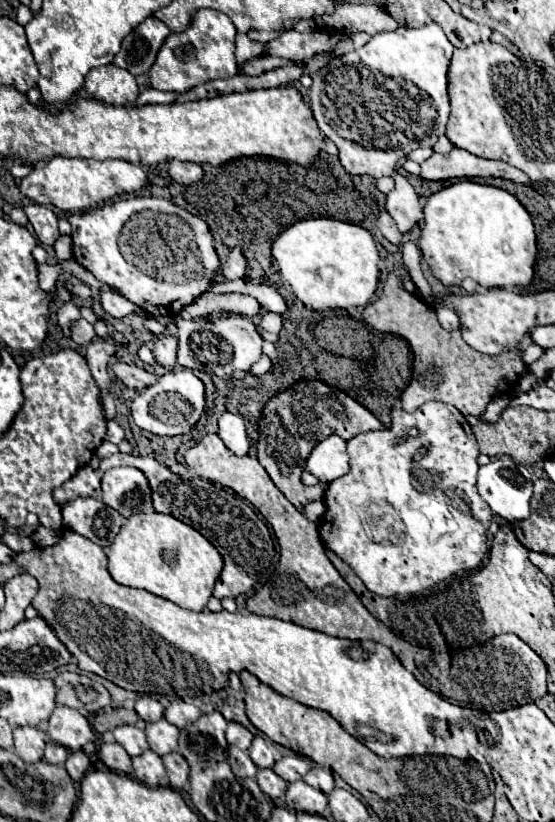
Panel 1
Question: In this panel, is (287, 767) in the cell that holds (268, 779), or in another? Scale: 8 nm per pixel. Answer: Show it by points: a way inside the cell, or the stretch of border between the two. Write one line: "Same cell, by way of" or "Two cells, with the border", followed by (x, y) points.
Two cells, with the border (273, 768), (273, 771), (275, 771), (277, 775), (280, 775), (283, 779), (285, 779), (285, 781), (288, 781), (288, 783)

